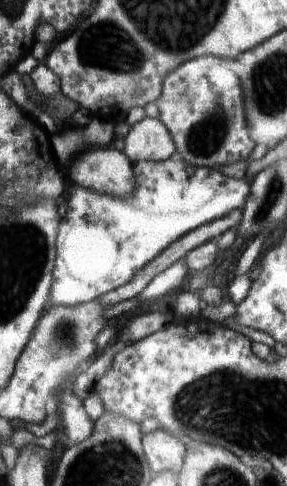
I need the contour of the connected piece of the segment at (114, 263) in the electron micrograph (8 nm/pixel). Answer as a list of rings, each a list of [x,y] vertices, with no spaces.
[[[172,156],[164,162],[150,162],[147,160],[139,160],[134,164],[134,178],[136,178],[136,188],[130,196],[126,198],[116,198],[116,196],[106,196],[106,194],[98,194],[98,192],[92,192],[92,190],[86,190],[83,186],[78,185],[72,180],[72,184],[69,187],[68,195],[68,220],[66,220],[66,214],[62,218],[61,230],[58,231],[58,260],[56,267],[53,271],[53,284],[50,284],[50,300],[46,304],[45,310],[52,308],[52,306],[78,306],[78,304],[86,304],[86,302],[92,302],[96,299],[100,299],[108,292],[117,290],[118,287],[125,286],[148,264],[152,262],[156,256],[165,248],[168,248],[172,242],[176,242],[178,238],[182,238],[184,234],[188,234],[190,231],[194,231],[194,228],[202,227],[204,224],[218,220],[226,214],[230,214],[238,209],[242,209],[244,204],[252,198],[250,197],[250,183],[244,179],[238,177],[229,177],[224,173],[216,171],[213,168],[206,167],[193,167],[183,161],[181,158]]]

